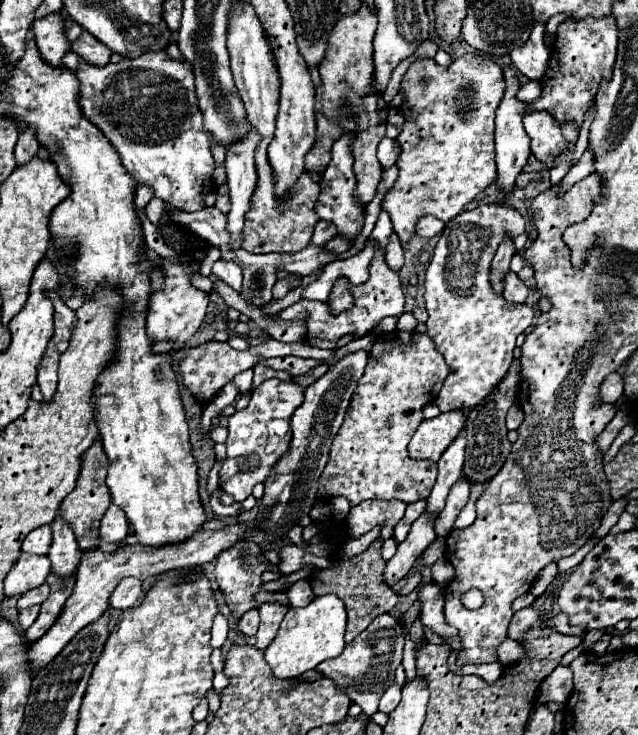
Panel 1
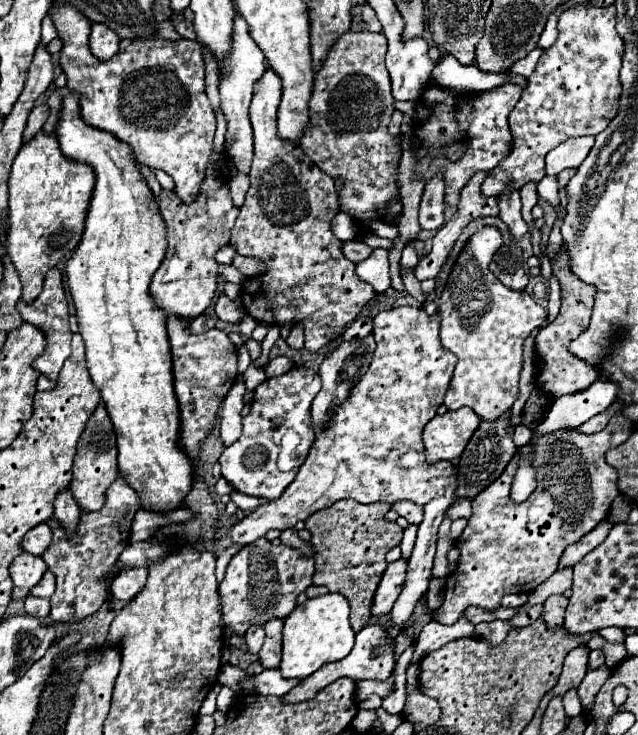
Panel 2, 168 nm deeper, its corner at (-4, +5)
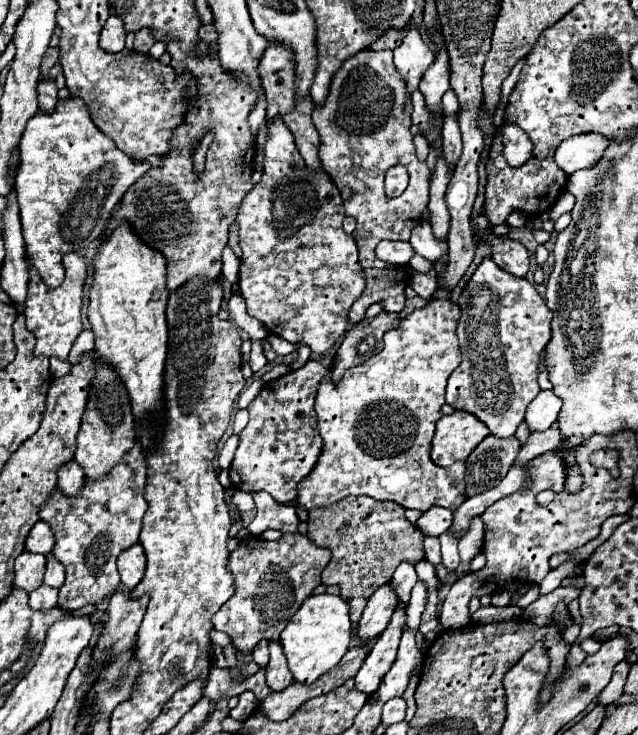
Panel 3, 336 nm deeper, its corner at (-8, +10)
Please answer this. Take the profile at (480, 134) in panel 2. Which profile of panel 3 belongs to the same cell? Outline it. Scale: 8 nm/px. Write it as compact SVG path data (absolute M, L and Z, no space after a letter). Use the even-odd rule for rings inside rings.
M510 124L510 126L502 126L502 136L504 136L504 158L510 166L520 168L522 164L526 164L526 160L530 160L530 152L532 152L532 142L528 140L526 132L522 132L522 128Z

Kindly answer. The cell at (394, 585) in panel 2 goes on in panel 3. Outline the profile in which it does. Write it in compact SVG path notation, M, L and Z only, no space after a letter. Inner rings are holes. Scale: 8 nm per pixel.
M390 584L380 586L370 596L370 600L364 608L364 614L358 622L356 636L360 638L360 642L368 642L368 640L380 636L386 630L394 610L396 610L396 596L394 596Z

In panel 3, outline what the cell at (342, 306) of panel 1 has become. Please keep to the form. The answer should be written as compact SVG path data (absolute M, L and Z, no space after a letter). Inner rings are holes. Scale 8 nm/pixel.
M276 118L272 124L268 124L268 132L270 134L268 134L268 142L264 146L264 174L262 174L262 180L246 196L246 200L242 202L242 206L238 210L238 218L236 218L238 224L240 224L240 248L242 248L242 264L240 264L240 276L238 276L240 290L242 290L242 296L244 296L246 304L248 304L248 314L252 318L260 320L268 328L270 334L276 334L276 336L280 336L280 338L284 338L284 340L288 340L292 344L306 344L306 346L310 346L312 352L322 354L322 352L330 350L336 344L336 340L340 340L340 336L350 328L348 310L350 310L352 302L358 300L358 296L366 288L366 276L364 276L364 272L362 272L362 268L358 264L358 250L354 246L354 238L342 230L342 220L344 220L342 198L340 198L338 188L330 180L330 176L326 172L312 172L304 164L296 144L294 144L294 136L284 126L282 120Z

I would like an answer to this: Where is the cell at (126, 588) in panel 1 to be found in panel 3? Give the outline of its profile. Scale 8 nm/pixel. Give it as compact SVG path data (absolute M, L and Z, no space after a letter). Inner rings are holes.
M134 544L134 548L126 548L122 556L118 556L118 572L122 584L132 590L146 572L146 556L144 548L140 544Z

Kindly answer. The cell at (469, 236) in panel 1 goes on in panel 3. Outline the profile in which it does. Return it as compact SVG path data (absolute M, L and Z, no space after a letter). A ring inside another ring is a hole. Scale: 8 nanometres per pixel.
M484 258L464 288L460 300L462 318L458 324L458 340L462 350L462 364L452 372L446 388L446 404L454 410L464 410L474 414L484 422L490 434L498 438L510 438L516 434L516 428L524 420L526 406L538 396L538 366L542 360L542 350L550 340L550 320L552 312L540 294L530 282L522 282L518 276L512 276L500 270L492 258Z

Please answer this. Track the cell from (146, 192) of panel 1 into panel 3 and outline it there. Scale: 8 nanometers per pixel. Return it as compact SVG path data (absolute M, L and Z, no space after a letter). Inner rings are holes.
M58 100L54 112L36 112L20 142L16 196L30 264L42 280L56 288L64 280L62 256L98 240L122 194L150 164L134 164L90 120L84 100ZM62 212L62 214L60 214Z

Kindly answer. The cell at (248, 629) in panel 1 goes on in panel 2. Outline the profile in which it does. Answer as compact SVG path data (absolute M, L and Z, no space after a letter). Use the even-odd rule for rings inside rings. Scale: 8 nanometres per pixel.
M252 625L252 627L246 631L244 639L246 639L246 645L248 645L250 653L258 653L260 647L262 647L262 643L264 643L264 627Z

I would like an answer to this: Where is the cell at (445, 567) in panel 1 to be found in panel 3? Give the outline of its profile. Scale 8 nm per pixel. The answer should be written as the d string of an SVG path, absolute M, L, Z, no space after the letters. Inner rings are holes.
M474 518L472 524L470 524L470 530L466 536L460 538L458 542L458 550L460 550L460 566L458 566L458 572L462 574L468 574L470 572L470 562L476 554L480 554L482 550L482 544L480 544L480 538L482 538L482 520L480 518Z

